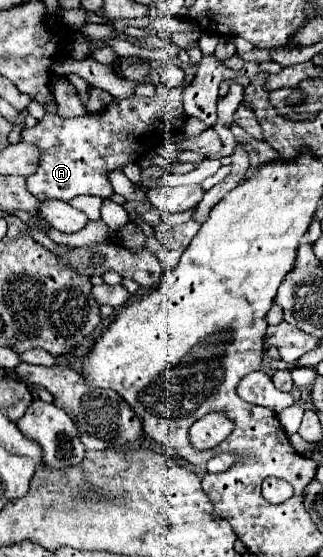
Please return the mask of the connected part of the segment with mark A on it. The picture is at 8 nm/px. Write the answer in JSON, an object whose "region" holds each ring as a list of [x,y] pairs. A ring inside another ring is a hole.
{"region":[[[156,86],[156,96],[146,100],[140,96],[130,96],[130,98],[114,98],[104,110],[96,114],[86,114],[80,118],[60,118],[58,114],[46,114],[42,122],[38,122],[34,128],[26,128],[22,132],[22,142],[34,144],[40,150],[40,164],[38,170],[28,178],[28,190],[38,198],[38,200],[64,200],[70,202],[74,196],[80,194],[90,194],[90,196],[100,196],[100,198],[110,198],[112,196],[112,186],[108,182],[108,172],[110,170],[120,170],[126,162],[138,162],[144,152],[152,150],[154,144],[160,144],[166,134],[168,134],[184,122],[186,114],[182,108],[182,88],[166,88],[166,86]],[[158,120],[162,120],[166,126],[158,128]]]}

